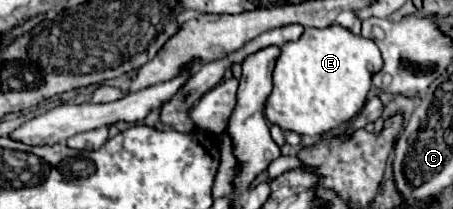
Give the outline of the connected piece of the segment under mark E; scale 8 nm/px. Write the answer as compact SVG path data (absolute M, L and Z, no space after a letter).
M333 24L327 28L307 28L303 36L295 42L281 46L281 54L273 72L273 92L265 104L265 116L269 122L281 126L283 130L293 130L299 136L321 136L333 128L347 124L353 116L359 114L367 100L371 88L371 78L383 66L381 52L373 40L353 34L351 30Z

